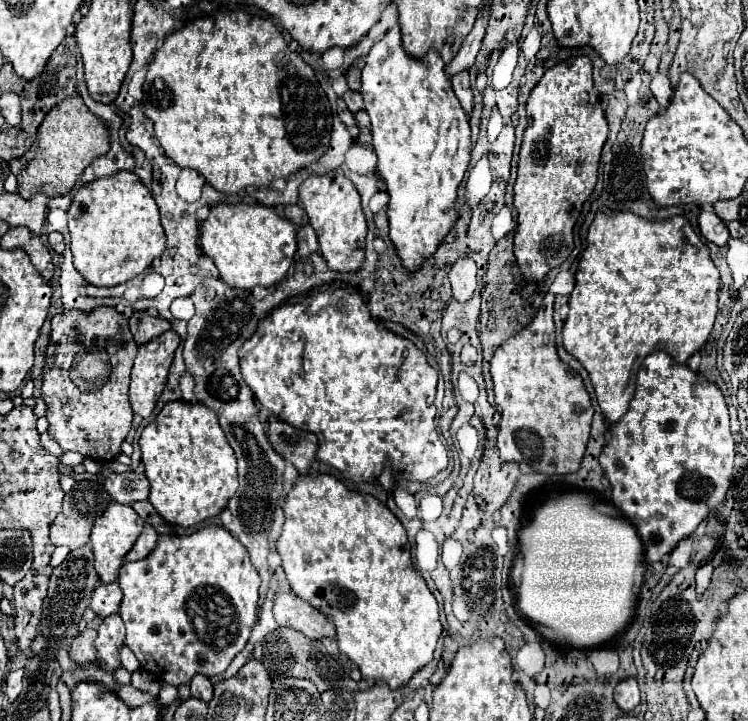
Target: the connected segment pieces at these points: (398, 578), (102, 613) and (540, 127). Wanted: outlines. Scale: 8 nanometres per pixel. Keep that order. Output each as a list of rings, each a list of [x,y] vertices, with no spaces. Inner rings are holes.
[[[307,475],[307,477],[299,477],[295,481],[295,487],[289,491],[287,499],[285,499],[285,525],[283,531],[277,539],[277,553],[283,559],[283,569],[287,573],[287,581],[291,585],[291,589],[305,601],[309,601],[317,611],[321,611],[325,617],[329,617],[329,621],[333,621],[335,629],[337,629],[337,643],[339,643],[339,653],[349,657],[353,663],[357,663],[361,675],[365,681],[385,681],[389,685],[389,689],[399,689],[403,685],[407,685],[407,681],[421,669],[425,667],[431,659],[433,659],[433,651],[435,645],[441,637],[441,623],[439,623],[439,613],[437,613],[437,601],[433,597],[433,593],[427,589],[423,577],[419,573],[415,573],[413,563],[411,563],[411,555],[409,555],[409,541],[407,541],[407,533],[405,527],[401,525],[401,521],[383,505],[379,503],[375,497],[371,495],[363,495],[357,491],[349,491],[341,481],[337,481],[331,475]]]
[[[117,581],[113,583],[99,583],[97,589],[91,595],[91,609],[99,615],[99,617],[109,617],[113,613],[119,611],[123,593]]]
[[[575,57],[545,71],[545,75],[527,99],[527,119],[529,125],[523,133],[519,173],[513,187],[513,205],[517,209],[517,229],[513,243],[515,259],[523,279],[541,281],[551,269],[559,267],[573,251],[573,227],[579,219],[583,203],[591,197],[595,189],[599,157],[607,141],[607,121],[603,115],[601,99],[593,87],[589,57]]]

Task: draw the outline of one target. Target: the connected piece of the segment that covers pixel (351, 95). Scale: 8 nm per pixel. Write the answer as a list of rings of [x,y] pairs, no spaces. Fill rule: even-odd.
[[[349,89],[349,91],[343,95],[343,101],[347,103],[349,111],[353,111],[353,113],[357,113],[357,111],[363,109],[363,97],[361,97],[357,91],[351,91],[351,89]]]

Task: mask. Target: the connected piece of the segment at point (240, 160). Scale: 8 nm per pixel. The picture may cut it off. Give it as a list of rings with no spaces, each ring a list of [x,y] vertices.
[[[215,11],[211,15],[199,17],[191,23],[187,23],[183,29],[171,33],[165,37],[157,53],[153,55],[153,63],[147,69],[147,79],[143,83],[143,113],[153,121],[155,137],[161,143],[165,155],[175,161],[179,167],[189,167],[199,171],[207,183],[225,195],[237,195],[245,187],[269,187],[275,179],[289,179],[299,169],[309,167],[311,163],[319,161],[325,155],[325,149],[329,149],[329,129],[333,127],[333,115],[327,101],[325,91],[321,89],[313,69],[293,51],[289,51],[285,39],[277,31],[275,23],[271,19],[263,19],[259,15],[247,15],[245,11]]]

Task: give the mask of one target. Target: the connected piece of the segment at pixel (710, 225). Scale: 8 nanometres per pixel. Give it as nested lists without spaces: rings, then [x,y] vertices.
[[[703,211],[699,215],[699,231],[701,235],[715,243],[715,245],[725,245],[727,239],[729,239],[729,231],[727,231],[727,225],[715,215],[715,213],[707,213]]]

